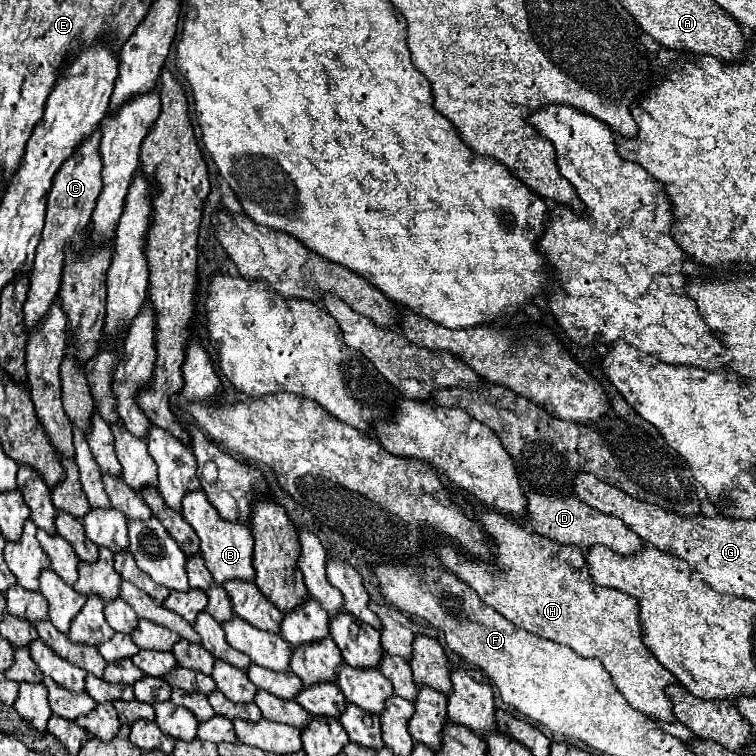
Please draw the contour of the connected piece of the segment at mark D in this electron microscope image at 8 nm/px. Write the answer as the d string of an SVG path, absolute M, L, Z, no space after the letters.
M525 492L527 496L527 510L529 510L529 522L533 524L533 530L537 534L543 534L547 538L557 540L565 546L577 546L581 550L589 550L595 544L609 546L613 552L623 556L633 556L639 550L645 548L645 542L631 532L619 518L603 514L591 506L587 506L583 500L579 500L575 494L571 496L547 496L539 492Z

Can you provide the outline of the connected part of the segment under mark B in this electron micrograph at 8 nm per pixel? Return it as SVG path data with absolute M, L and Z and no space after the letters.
M187 492L183 498L183 508L181 508L183 518L193 526L201 540L201 554L205 560L205 566L213 574L217 584L223 584L225 580L253 580L255 570L251 566L251 556L253 556L253 536L251 528L245 522L229 522L219 516L219 512L209 504L205 492Z

